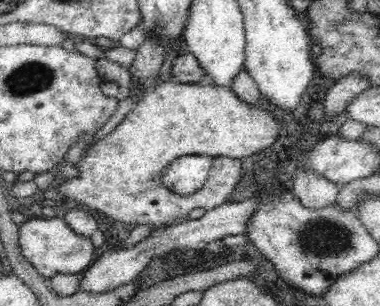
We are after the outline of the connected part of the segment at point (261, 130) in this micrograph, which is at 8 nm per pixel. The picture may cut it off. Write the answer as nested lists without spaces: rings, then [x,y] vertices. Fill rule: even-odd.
[[[168,80],[162,83],[160,82],[158,85],[154,86],[154,88],[148,88],[148,90],[141,95],[138,104],[125,116],[124,120],[120,122],[120,125],[115,130],[112,130],[108,136],[102,137],[102,140],[96,141],[89,148],[89,151],[82,154],[80,160],[78,160],[75,165],[76,170],[80,172],[80,175],[72,179],[61,178],[57,187],[57,192],[63,196],[64,202],[72,198],[76,204],[81,204],[78,205],[79,207],[88,209],[96,216],[105,216],[108,221],[117,224],[119,227],[124,227],[128,230],[135,225],[146,224],[146,226],[154,226],[151,232],[158,232],[158,230],[162,230],[162,228],[168,228],[168,226],[174,226],[188,220],[187,214],[190,214],[194,208],[205,208],[207,211],[210,211],[221,204],[228,203],[230,196],[232,196],[232,192],[234,192],[234,188],[236,188],[236,186],[202,185],[202,196],[190,195],[190,200],[188,200],[188,198],[184,200],[182,196],[174,193],[174,191],[161,184],[161,176],[163,175],[164,170],[168,168],[169,164],[172,164],[172,162],[174,162],[174,160],[176,160],[179,156],[184,155],[210,155],[212,158],[215,156],[226,156],[233,159],[250,157],[254,153],[262,151],[276,142],[276,140],[279,138],[280,130],[281,127],[277,119],[274,119],[274,115],[272,115],[270,110],[264,110],[264,108],[259,106],[249,106],[249,104],[246,104],[243,100],[240,100],[227,86],[180,84],[178,82],[174,82],[173,80]]]

